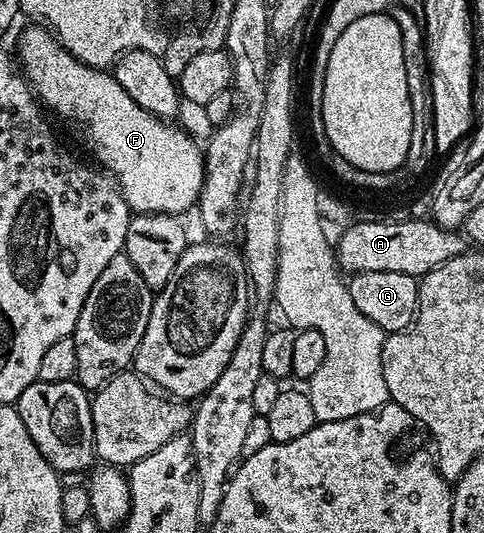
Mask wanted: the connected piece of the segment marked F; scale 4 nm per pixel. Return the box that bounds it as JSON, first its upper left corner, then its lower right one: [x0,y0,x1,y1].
[16,27,205,216]

